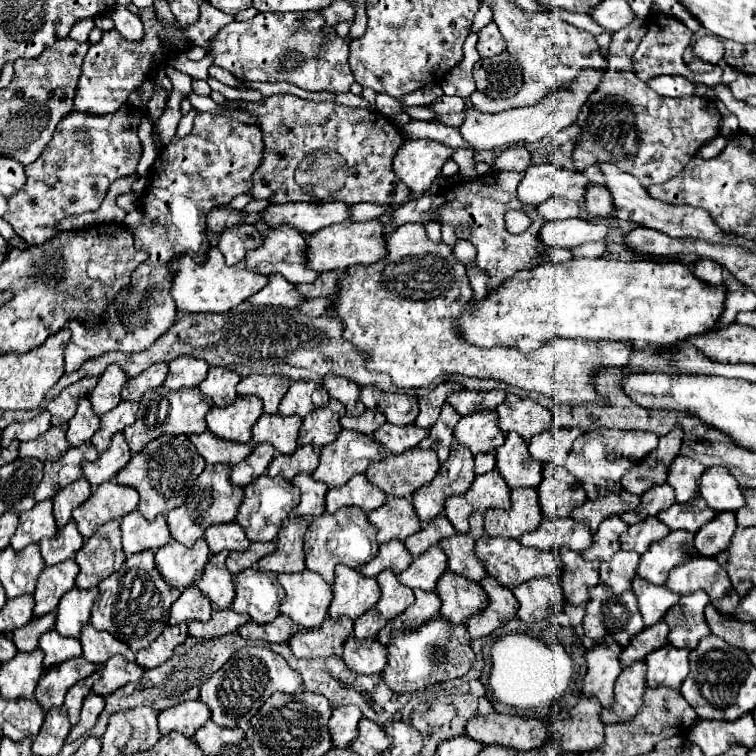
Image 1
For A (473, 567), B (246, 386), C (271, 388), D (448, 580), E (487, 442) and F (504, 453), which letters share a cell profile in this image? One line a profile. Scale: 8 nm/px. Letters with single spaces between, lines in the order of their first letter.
A
B C
D
E
F

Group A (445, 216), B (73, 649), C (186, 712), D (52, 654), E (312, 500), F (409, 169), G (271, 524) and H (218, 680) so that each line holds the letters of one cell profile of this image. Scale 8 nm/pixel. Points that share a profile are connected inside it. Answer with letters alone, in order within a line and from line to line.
A
B D
C
E
F
G
H

